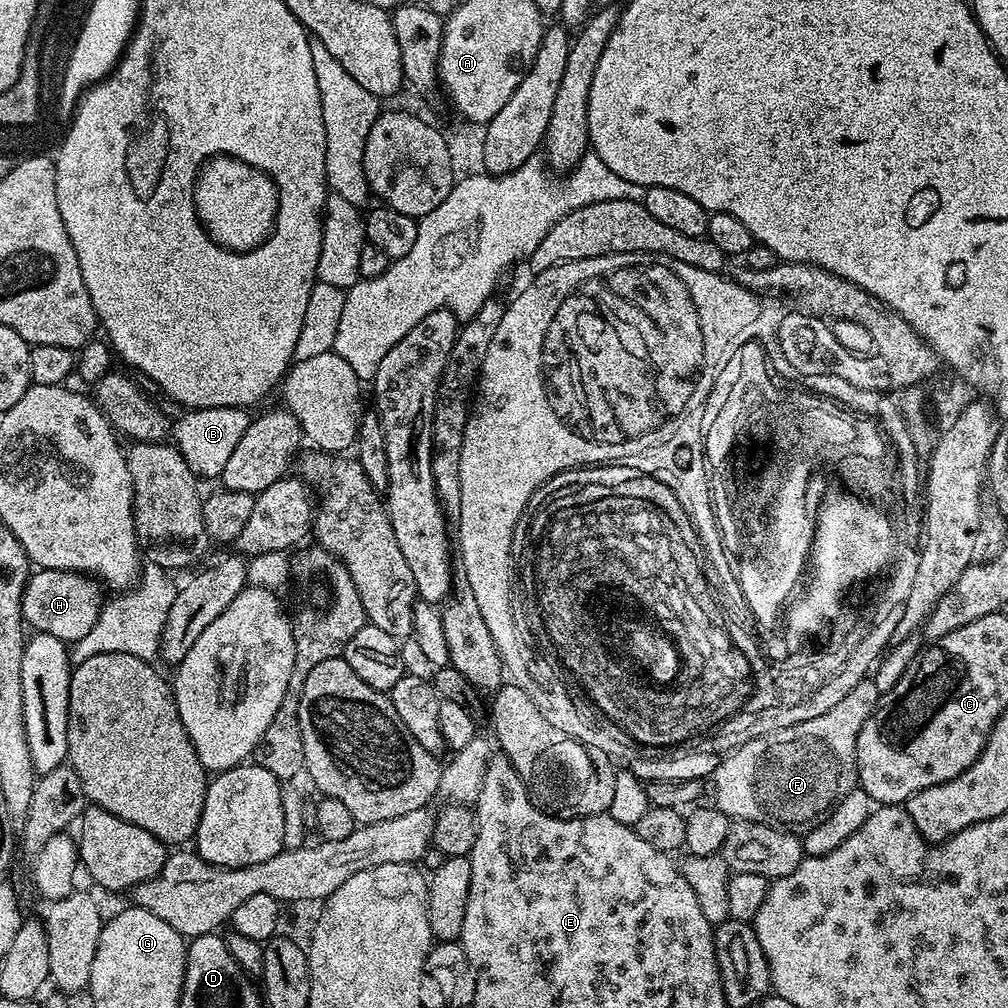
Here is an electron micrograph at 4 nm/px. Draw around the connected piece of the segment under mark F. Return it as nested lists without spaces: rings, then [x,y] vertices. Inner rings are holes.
[[[862,679],[836,706],[819,714],[818,718],[800,721],[796,725],[766,733],[765,736],[748,739],[744,744],[721,755],[720,765],[710,772],[711,803],[733,821],[749,820],[755,824],[769,824],[772,828],[785,830],[804,830],[819,824],[842,798],[846,798],[846,794],[850,794],[850,790],[858,787],[856,735],[858,730],[862,730],[862,722],[866,722],[866,718],[870,718],[876,709],[881,695],[875,679]]]

